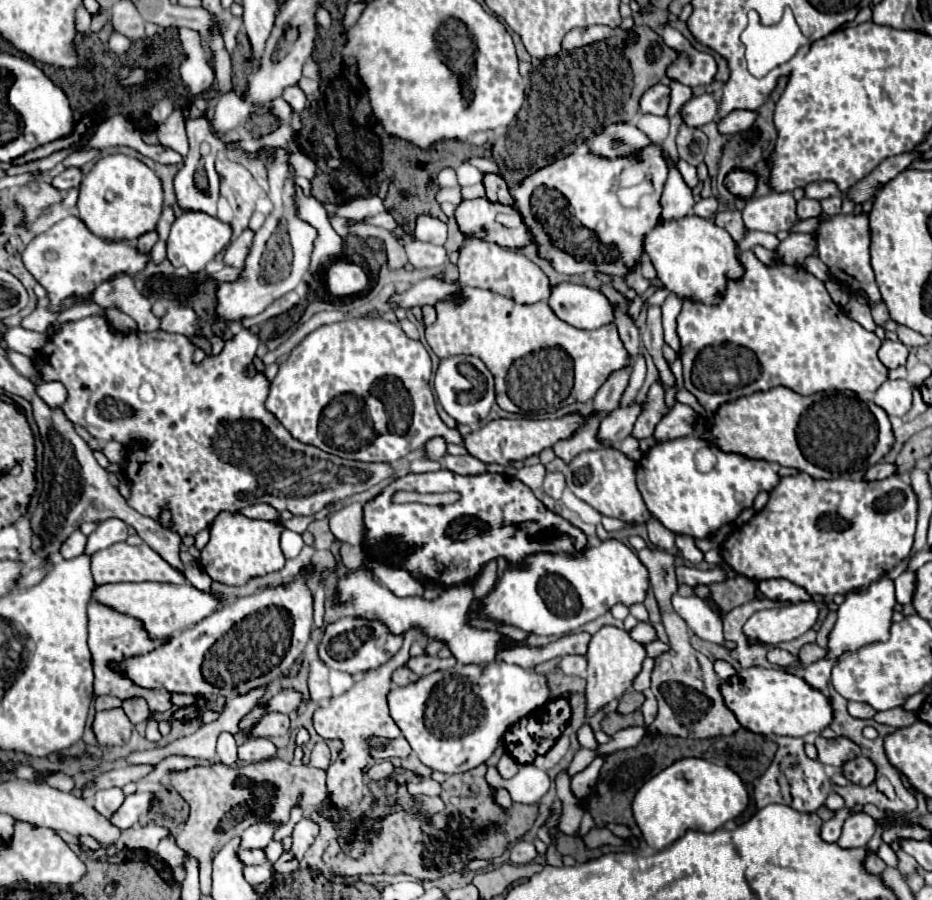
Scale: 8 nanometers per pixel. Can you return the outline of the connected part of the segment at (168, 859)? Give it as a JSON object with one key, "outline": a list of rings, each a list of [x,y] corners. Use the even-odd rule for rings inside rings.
{"outline":[[[160,844],[156,856],[158,856],[160,862],[164,862],[164,864],[168,864],[168,866],[184,864],[184,860],[188,858],[184,852],[182,852],[182,856],[178,854],[178,846],[176,846],[176,844]]]}

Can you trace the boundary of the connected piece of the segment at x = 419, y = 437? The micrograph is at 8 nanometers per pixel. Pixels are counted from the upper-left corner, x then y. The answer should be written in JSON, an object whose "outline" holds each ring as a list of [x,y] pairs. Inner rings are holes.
{"outline":[[[346,318],[338,324],[320,326],[310,332],[280,364],[276,378],[270,384],[270,394],[266,400],[268,412],[300,442],[312,444],[324,452],[332,452],[332,446],[326,444],[324,434],[318,432],[320,414],[328,402],[340,394],[360,394],[366,400],[366,414],[370,414],[378,436],[364,450],[358,450],[362,462],[396,462],[398,458],[410,454],[412,450],[422,448],[428,440],[442,436],[446,442],[462,444],[458,430],[448,428],[434,404],[431,384],[432,362],[426,348],[420,340],[408,338],[400,326],[386,322],[384,318]],[[394,376],[402,382],[410,396],[412,422],[404,436],[392,434],[388,430],[388,412],[384,404],[370,396],[370,386],[374,380]]]}

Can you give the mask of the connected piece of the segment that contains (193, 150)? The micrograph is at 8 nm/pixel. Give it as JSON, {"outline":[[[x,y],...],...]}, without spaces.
{"outline":[[[187,118],[185,128],[188,132],[188,140],[190,140],[190,152],[184,158],[182,170],[174,178],[174,192],[176,192],[178,206],[184,212],[204,212],[208,216],[216,216],[218,200],[220,200],[220,176],[214,170],[214,160],[216,160],[216,154],[224,148],[224,144],[216,136],[210,134],[206,118]]]}

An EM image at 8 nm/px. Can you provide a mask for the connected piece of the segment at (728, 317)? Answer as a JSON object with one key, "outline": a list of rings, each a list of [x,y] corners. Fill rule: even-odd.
{"outline":[[[752,250],[738,254],[744,274],[736,280],[726,280],[726,292],[718,304],[704,304],[694,298],[684,298],[678,314],[680,360],[684,366],[684,388],[698,390],[692,382],[694,360],[702,348],[730,342],[750,348],[760,362],[760,378],[740,390],[700,390],[698,400],[714,412],[720,404],[738,396],[786,386],[802,396],[824,390],[876,392],[888,378],[888,368],[880,362],[878,350],[882,340],[864,330],[844,310],[832,302],[822,280],[802,266],[762,264]],[[716,396],[716,398],[708,398]]]}

